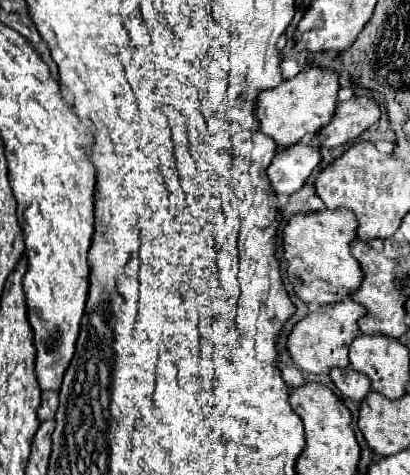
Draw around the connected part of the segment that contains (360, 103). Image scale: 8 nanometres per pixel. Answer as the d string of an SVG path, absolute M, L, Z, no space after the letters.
M352 97L350 101L338 103L334 119L322 127L316 135L320 139L320 145L324 147L340 147L352 139L356 139L360 133L364 133L368 127L372 127L380 119L380 107L372 97Z

